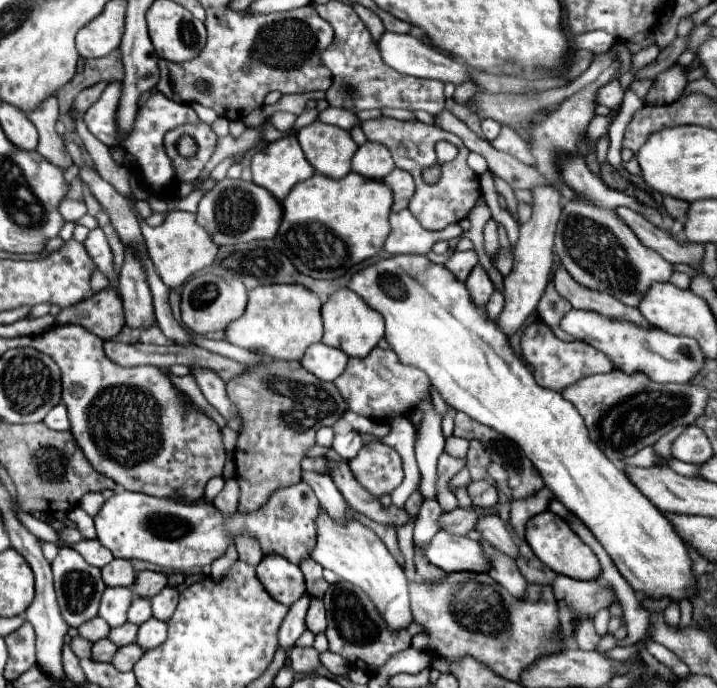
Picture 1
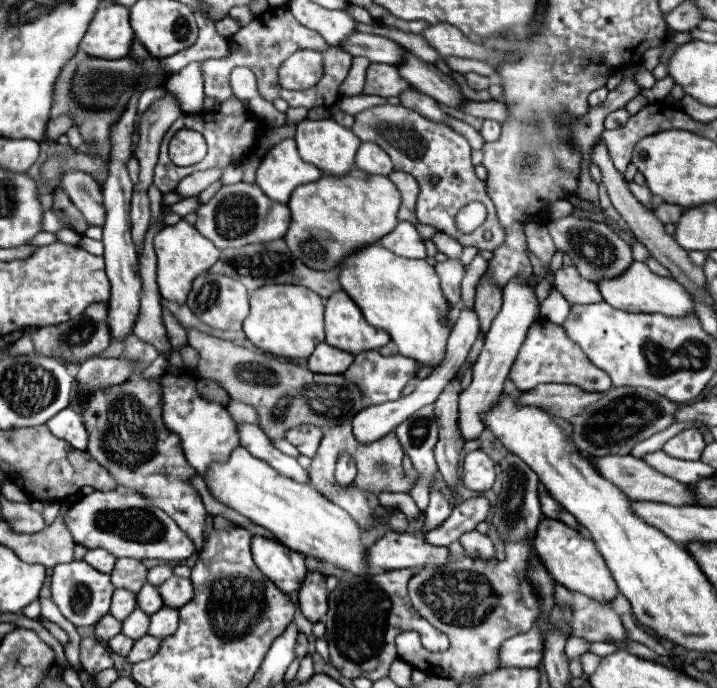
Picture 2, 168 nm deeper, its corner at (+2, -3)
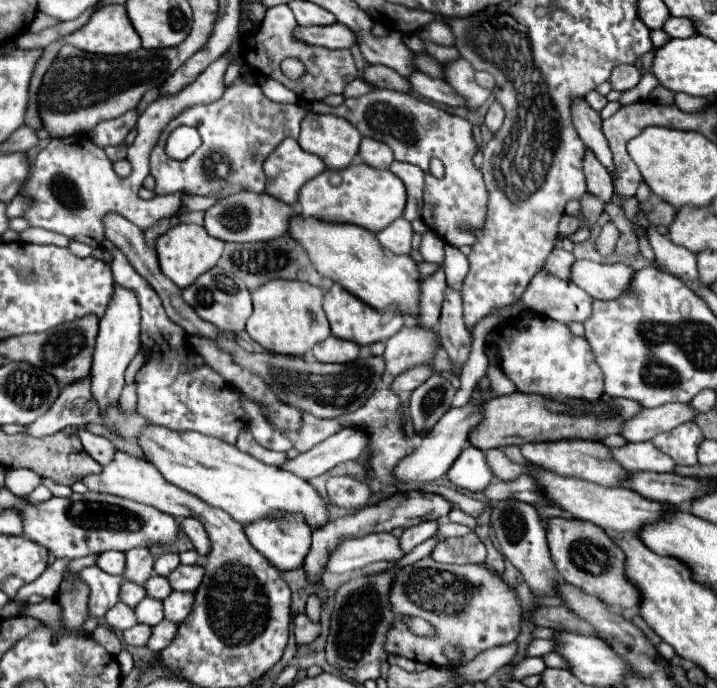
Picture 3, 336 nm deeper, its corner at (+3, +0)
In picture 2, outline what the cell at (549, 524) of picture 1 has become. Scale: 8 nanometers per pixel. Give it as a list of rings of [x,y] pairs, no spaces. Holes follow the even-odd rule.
[[[543,518],[537,534],[535,534],[535,554],[537,558],[543,562],[543,566],[549,570],[549,574],[553,576],[553,580],[557,584],[563,584],[565,588],[569,588],[571,592],[581,592],[589,598],[595,600],[613,600],[619,592],[609,568],[605,566],[599,550],[595,548],[595,544],[587,538],[583,538],[577,530],[569,528],[567,524],[553,520],[553,518]]]

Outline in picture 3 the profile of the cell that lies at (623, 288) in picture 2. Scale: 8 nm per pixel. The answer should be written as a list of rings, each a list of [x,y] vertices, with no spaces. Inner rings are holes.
[[[580,259],[570,267],[570,281],[594,299],[616,299],[628,287],[632,273],[634,271],[626,265],[608,265]]]

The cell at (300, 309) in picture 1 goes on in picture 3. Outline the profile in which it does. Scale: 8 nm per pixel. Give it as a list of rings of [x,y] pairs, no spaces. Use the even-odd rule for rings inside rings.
[[[268,281],[252,293],[254,313],[248,319],[248,335],[264,349],[280,355],[302,357],[330,335],[330,325],[322,309],[322,289],[302,281]]]

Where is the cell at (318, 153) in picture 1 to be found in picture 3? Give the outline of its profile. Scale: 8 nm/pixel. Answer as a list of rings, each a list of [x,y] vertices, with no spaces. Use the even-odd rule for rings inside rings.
[[[308,111],[298,143],[304,151],[322,157],[328,169],[344,169],[356,159],[360,139],[360,131],[346,119]]]

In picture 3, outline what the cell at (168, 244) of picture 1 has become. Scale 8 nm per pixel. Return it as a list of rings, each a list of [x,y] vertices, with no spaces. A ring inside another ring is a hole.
[[[176,225],[168,229],[164,235],[160,235],[156,241],[162,273],[182,289],[192,285],[192,281],[196,281],[196,277],[200,277],[202,273],[212,269],[220,259],[222,249],[224,249],[224,241],[210,237],[206,229],[200,225]]]

